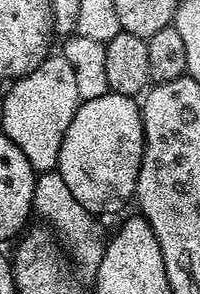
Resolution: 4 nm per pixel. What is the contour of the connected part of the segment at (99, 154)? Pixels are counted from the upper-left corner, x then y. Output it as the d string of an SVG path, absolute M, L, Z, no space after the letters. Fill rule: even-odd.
M108 92L104 96L87 98L79 105L62 137L56 173L62 177L64 184L68 184L68 192L72 192L76 200L80 200L80 204L88 213L95 216L114 214L125 208L126 201L134 198L134 185L145 151L146 141L142 131L142 111L139 103L131 95Z

